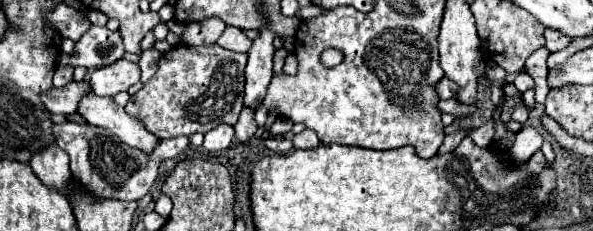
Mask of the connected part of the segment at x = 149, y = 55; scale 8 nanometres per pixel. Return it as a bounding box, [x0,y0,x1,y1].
[139,49,161,83]

